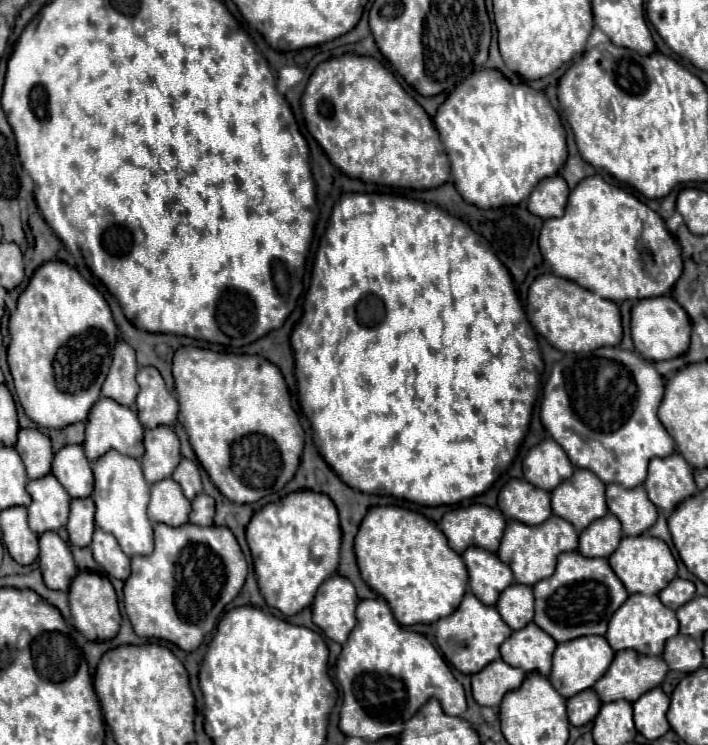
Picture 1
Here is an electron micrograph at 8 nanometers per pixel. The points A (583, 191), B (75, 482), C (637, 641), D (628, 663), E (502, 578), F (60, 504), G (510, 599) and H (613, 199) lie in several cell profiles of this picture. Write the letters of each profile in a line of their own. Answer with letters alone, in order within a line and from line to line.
A H
B
C
D
E
F
G

